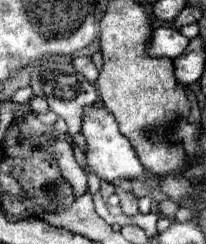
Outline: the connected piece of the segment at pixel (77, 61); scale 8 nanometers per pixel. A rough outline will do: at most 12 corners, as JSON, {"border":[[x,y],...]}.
{"border":[[88,56],[74,58],[74,68],[88,82],[98,80],[98,70]]}

